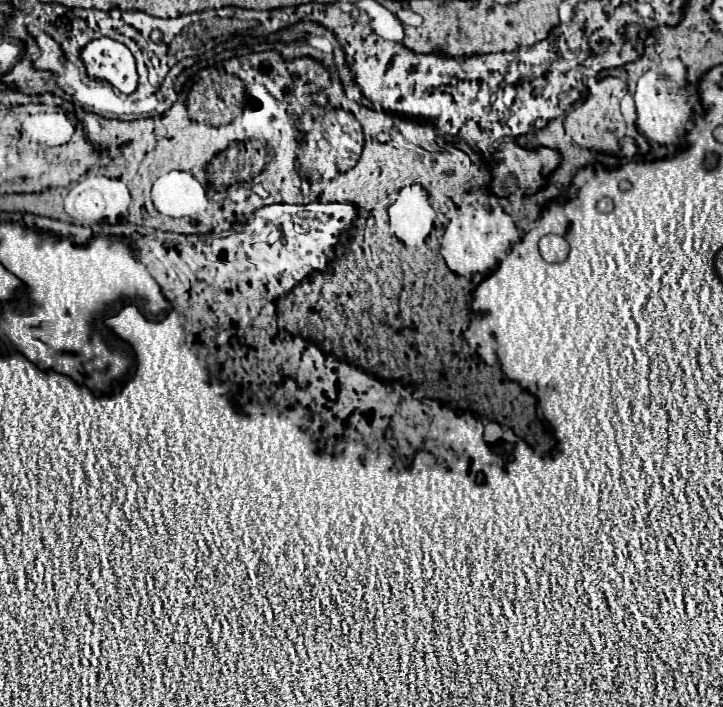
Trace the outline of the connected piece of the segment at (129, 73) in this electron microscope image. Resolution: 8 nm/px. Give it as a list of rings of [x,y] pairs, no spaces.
[[[100,37],[88,41],[80,51],[86,73],[94,81],[106,81],[122,95],[132,95],[138,87],[134,55],[114,39]]]

